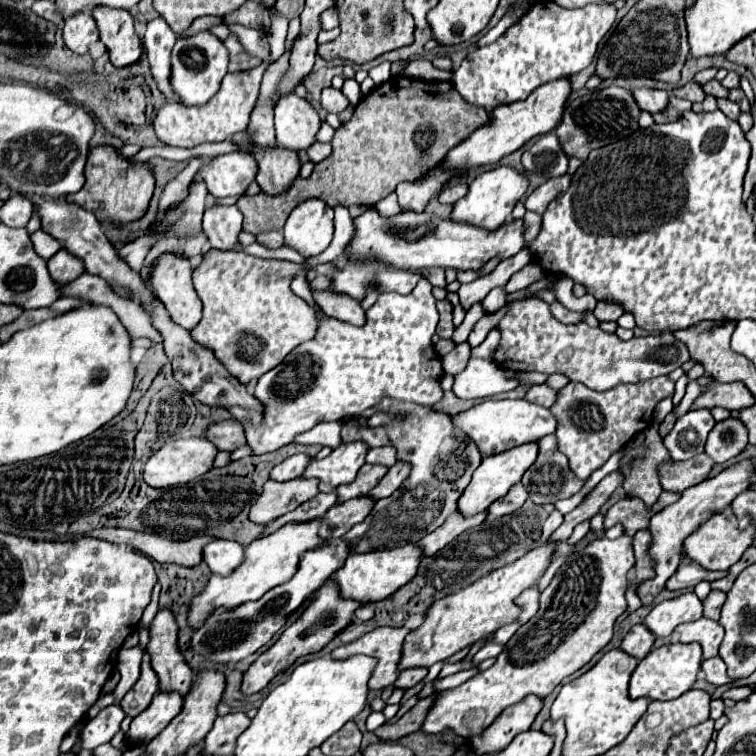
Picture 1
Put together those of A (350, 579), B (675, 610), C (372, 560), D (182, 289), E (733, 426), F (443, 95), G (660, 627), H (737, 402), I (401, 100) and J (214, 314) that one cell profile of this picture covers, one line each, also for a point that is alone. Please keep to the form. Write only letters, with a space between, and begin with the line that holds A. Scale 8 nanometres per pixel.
A C
B G
D
E
F I
H
J

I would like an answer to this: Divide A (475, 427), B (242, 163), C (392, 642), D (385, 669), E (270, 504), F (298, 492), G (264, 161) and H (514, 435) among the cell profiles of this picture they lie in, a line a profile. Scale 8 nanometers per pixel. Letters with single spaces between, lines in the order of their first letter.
A H
B
C D
E F
G

